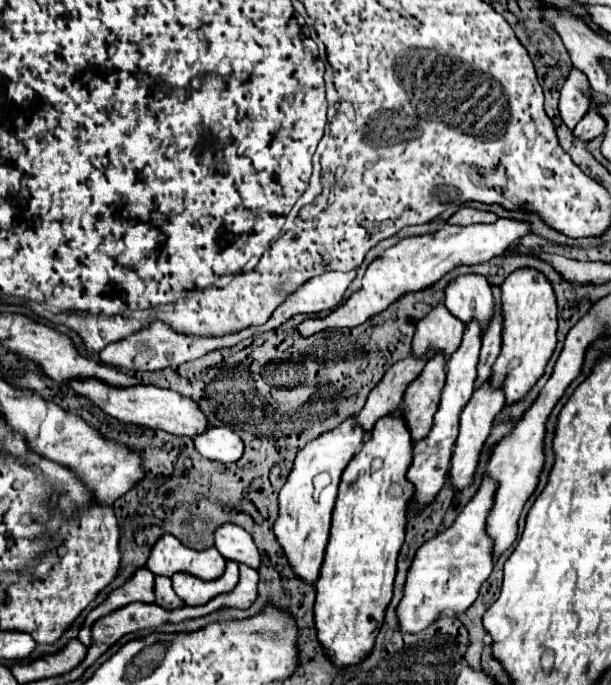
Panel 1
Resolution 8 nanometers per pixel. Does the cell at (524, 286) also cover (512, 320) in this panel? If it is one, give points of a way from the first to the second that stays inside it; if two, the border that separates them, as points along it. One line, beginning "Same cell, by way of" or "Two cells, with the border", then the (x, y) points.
Same cell, by way of (523, 303)

